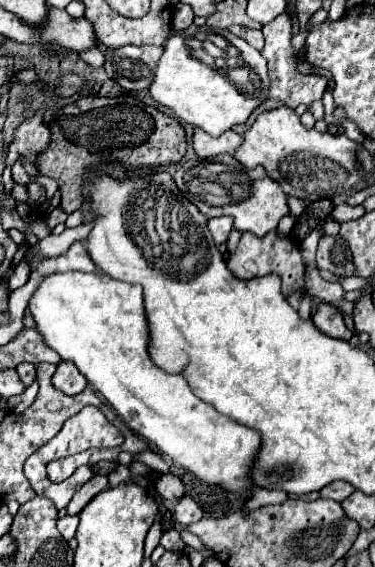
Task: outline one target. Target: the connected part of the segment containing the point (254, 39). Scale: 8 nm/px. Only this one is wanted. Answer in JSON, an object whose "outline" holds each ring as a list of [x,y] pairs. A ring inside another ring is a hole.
{"outline":[[[233,25],[233,27],[229,27],[229,31],[239,35],[239,37],[243,37],[257,51],[263,49],[263,33],[261,31],[255,31],[255,29],[249,29],[249,27],[241,27],[241,25]]]}

